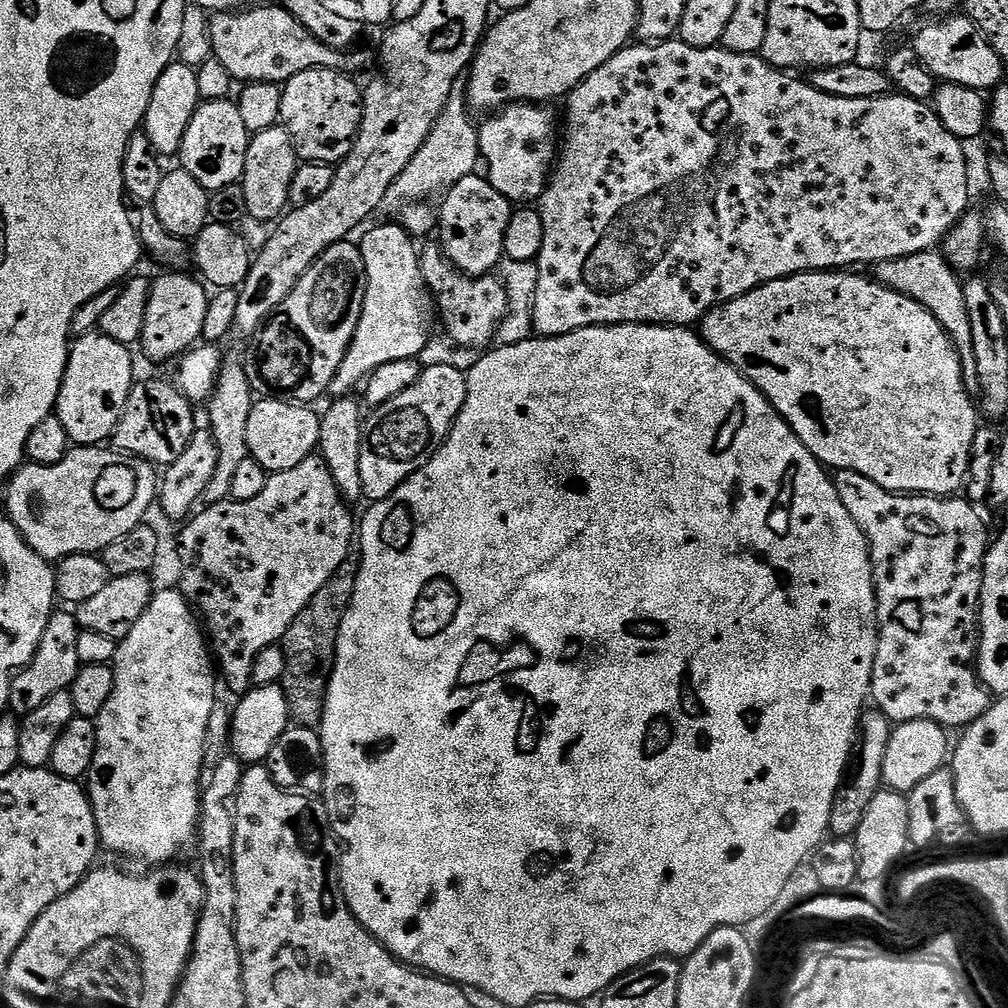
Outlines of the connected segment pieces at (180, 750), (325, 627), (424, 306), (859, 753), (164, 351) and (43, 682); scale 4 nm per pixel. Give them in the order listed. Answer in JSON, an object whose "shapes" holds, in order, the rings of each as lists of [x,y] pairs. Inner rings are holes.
{"shapes":[[[[164,588],[161,592],[159,589],[138,622],[134,622],[124,639],[117,643],[116,658],[111,665],[114,690],[110,694],[110,702],[106,702],[94,718],[96,753],[86,777],[88,801],[92,803],[101,845],[132,860],[145,860],[148,866],[164,866],[175,861],[176,855],[195,836],[197,839],[202,824],[207,727],[218,701],[218,672],[209,641],[184,593],[172,588]]],[[[351,571],[336,572],[310,602],[294,618],[290,630],[286,630],[282,647],[286,654],[286,670],[282,687],[288,699],[288,714],[293,725],[301,728],[319,729],[324,721],[324,699],[328,693],[328,679],[332,677],[332,666],[336,662],[336,639],[344,611],[352,601]]],[[[401,223],[382,224],[368,231],[358,247],[366,266],[367,290],[362,317],[339,373],[329,388],[336,398],[351,395],[380,365],[403,358],[417,359],[436,326],[435,299],[422,276],[419,249]]],[[[865,710],[860,715],[858,739],[854,745],[851,760],[848,761],[848,770],[840,788],[834,798],[834,806],[830,810],[828,827],[831,835],[836,838],[855,837],[858,826],[862,826],[862,818],[866,815],[866,808],[882,790],[882,762],[886,759],[886,746],[890,746],[890,734],[894,724],[887,714],[879,710]]],[[[168,270],[160,274],[164,276],[151,281],[152,289],[146,306],[146,322],[142,326],[139,347],[144,348],[145,354],[152,360],[175,361],[201,343],[206,326],[210,292],[195,275],[192,277],[187,276],[188,274],[184,270]]],[[[53,611],[52,617],[46,622],[46,630],[42,634],[42,642],[36,647],[34,658],[12,677],[8,708],[13,713],[27,714],[38,710],[38,706],[54,698],[54,694],[71,689],[74,678],[78,678],[82,667],[78,658],[78,634],[81,630],[71,611]]]]}

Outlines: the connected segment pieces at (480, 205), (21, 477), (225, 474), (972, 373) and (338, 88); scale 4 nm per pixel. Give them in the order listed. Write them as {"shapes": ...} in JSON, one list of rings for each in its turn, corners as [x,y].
{"shapes":[[[[480,174],[462,178],[453,188],[443,193],[442,199],[444,205],[439,205],[438,208],[438,240],[446,255],[467,276],[487,276],[495,273],[500,261],[505,259],[506,226],[510,226],[510,218],[514,211],[513,201],[498,194],[492,183]]],[[[76,446],[54,466],[25,463],[12,473],[3,492],[3,511],[24,541],[44,560],[59,562],[83,552],[103,553],[110,542],[118,542],[122,534],[130,534],[130,530],[145,523],[144,515],[158,496],[158,468],[148,460],[129,456],[112,446]]],[[[225,355],[222,360],[220,369],[220,378],[218,387],[211,400],[207,401],[206,409],[208,408],[208,416],[212,420],[224,420],[224,436],[222,432],[222,443],[220,446],[220,457],[218,458],[218,470],[214,474],[214,479],[210,482],[210,486],[206,490],[204,500],[208,504],[221,504],[223,500],[230,497],[230,486],[234,479],[234,474],[237,467],[242,463],[242,458],[249,456],[248,447],[246,446],[246,422],[250,422],[250,410],[254,403],[254,393],[252,385],[248,383],[248,369],[245,361],[240,360],[236,356]]],[[[943,251],[919,252],[906,258],[894,258],[877,264],[874,268],[874,279],[898,294],[906,294],[906,298],[914,298],[914,302],[926,306],[926,310],[930,310],[930,314],[938,318],[940,325],[948,331],[960,365],[964,367],[964,389],[970,394],[979,393],[981,386],[978,382],[978,366],[974,362],[974,338],[970,335],[970,310],[966,310],[964,280],[944,257]]],[[[315,68],[294,74],[283,85],[280,124],[292,135],[301,161],[335,166],[356,145],[364,117],[364,97],[361,85],[352,80],[355,79],[351,75],[332,68]]]]}

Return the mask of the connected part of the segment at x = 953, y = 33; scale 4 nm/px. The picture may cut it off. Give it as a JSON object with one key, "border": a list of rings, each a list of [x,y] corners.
{"border":[[[948,14],[943,18],[932,18],[929,24],[924,24],[916,32],[916,41],[910,44],[917,60],[931,70],[937,81],[945,84],[957,84],[977,90],[991,90],[1005,79],[1006,66],[1001,62],[1000,55],[988,44],[986,34],[980,26],[972,21],[967,14]]]}

